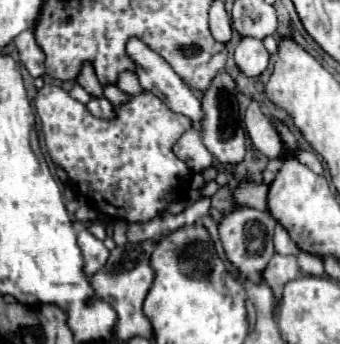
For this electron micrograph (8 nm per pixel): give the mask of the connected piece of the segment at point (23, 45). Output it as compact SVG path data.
M26 30L24 34L20 34L16 38L16 48L20 52L20 62L24 64L24 68L36 78L44 74L44 50L38 46L36 36L32 30Z

